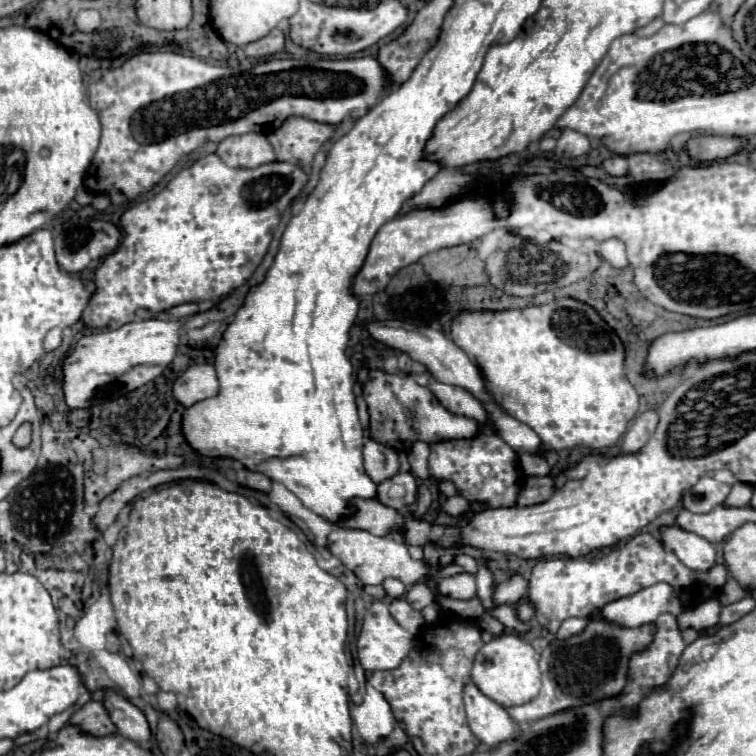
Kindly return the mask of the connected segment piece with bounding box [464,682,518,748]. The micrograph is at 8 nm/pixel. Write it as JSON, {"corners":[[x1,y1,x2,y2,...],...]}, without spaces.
{"corners":[[472,682,464,686,464,706,470,730,490,748,518,736,518,726,510,720,506,710,484,696]]}

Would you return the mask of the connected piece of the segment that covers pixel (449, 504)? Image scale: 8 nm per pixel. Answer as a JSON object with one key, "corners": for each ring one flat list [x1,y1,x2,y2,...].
{"corners":[[450,496,450,498,446,498,446,502,444,502,444,512,446,514,450,514,450,516,460,516,462,512,468,512,468,510,484,510,486,506,482,506,482,504,470,504,468,500,464,500,464,498,460,498,460,496]]}

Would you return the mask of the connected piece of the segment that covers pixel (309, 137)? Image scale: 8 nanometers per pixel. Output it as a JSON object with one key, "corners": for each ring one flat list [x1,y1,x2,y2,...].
{"corners":[[292,116,276,132,272,132,268,140,274,146,278,162,308,166,312,164,318,148,332,136,332,132,334,126]]}

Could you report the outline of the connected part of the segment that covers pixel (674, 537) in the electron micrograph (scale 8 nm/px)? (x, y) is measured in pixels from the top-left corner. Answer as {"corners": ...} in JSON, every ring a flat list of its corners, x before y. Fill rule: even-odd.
{"corners":[[662,526,660,528,662,544,672,550,678,560,692,570,708,570,716,562,716,548,702,536,686,532,680,526]]}

